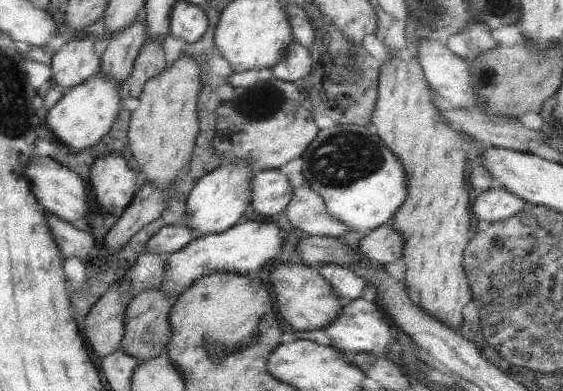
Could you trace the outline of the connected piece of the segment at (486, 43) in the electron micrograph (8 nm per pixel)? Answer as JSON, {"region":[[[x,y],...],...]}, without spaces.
{"region":[[[468,23],[462,31],[448,37],[444,45],[450,52],[457,54],[467,63],[472,62],[478,54],[496,46],[490,31],[482,23]]]}

